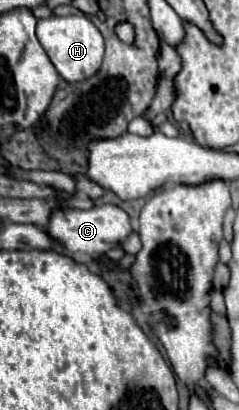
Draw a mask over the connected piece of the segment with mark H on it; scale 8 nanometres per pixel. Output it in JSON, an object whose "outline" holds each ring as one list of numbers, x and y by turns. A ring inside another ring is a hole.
{"outline":[[49,16,37,22,37,38,57,72,67,82,81,82,93,76,103,60,103,36,87,16]]}

